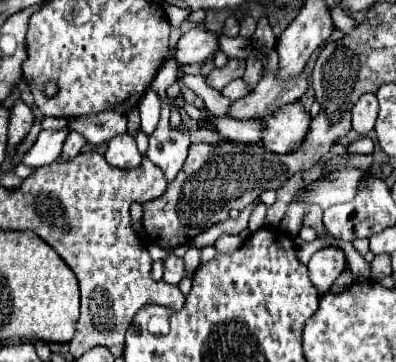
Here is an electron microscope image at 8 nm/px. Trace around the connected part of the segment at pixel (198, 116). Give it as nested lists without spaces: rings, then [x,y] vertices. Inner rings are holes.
[[[181,99],[180,107],[190,115],[190,119],[218,131],[224,139],[232,141],[232,143],[260,143],[262,139],[262,123],[258,121],[236,121],[230,117],[214,117],[210,113],[204,113],[200,107],[186,103],[185,99]]]

